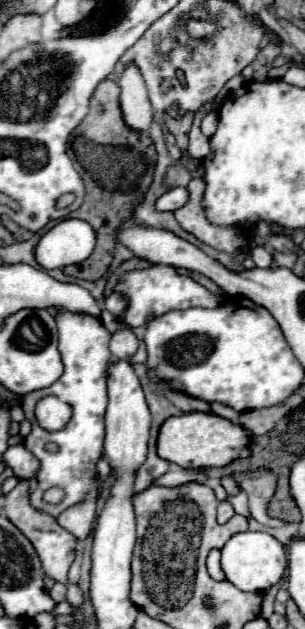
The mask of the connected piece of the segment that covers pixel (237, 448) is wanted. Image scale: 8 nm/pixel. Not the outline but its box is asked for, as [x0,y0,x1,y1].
[158,414,250,470]

